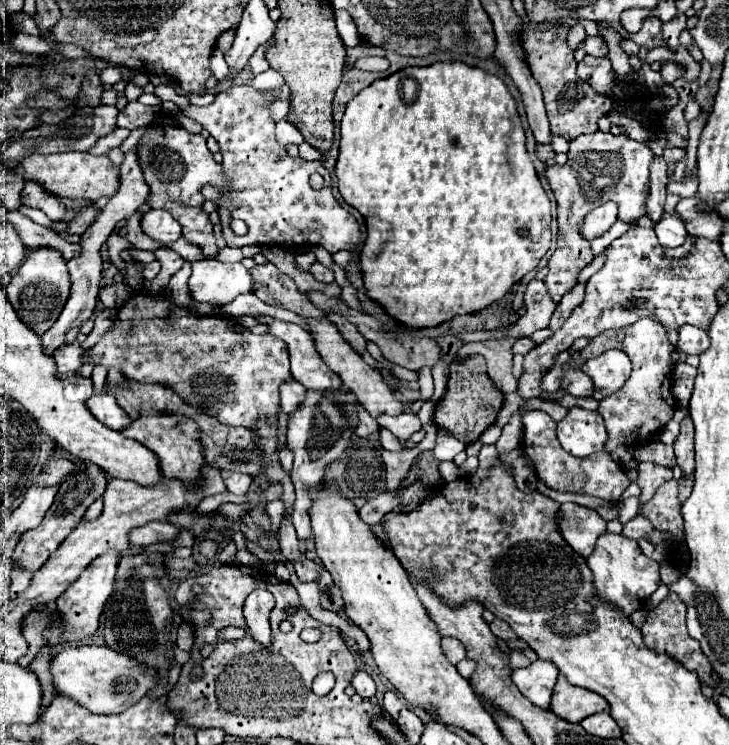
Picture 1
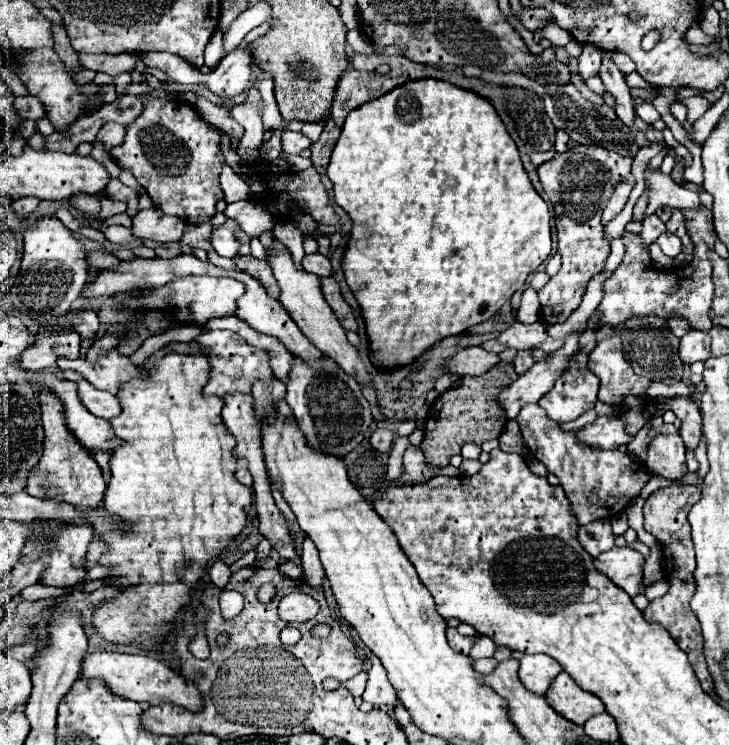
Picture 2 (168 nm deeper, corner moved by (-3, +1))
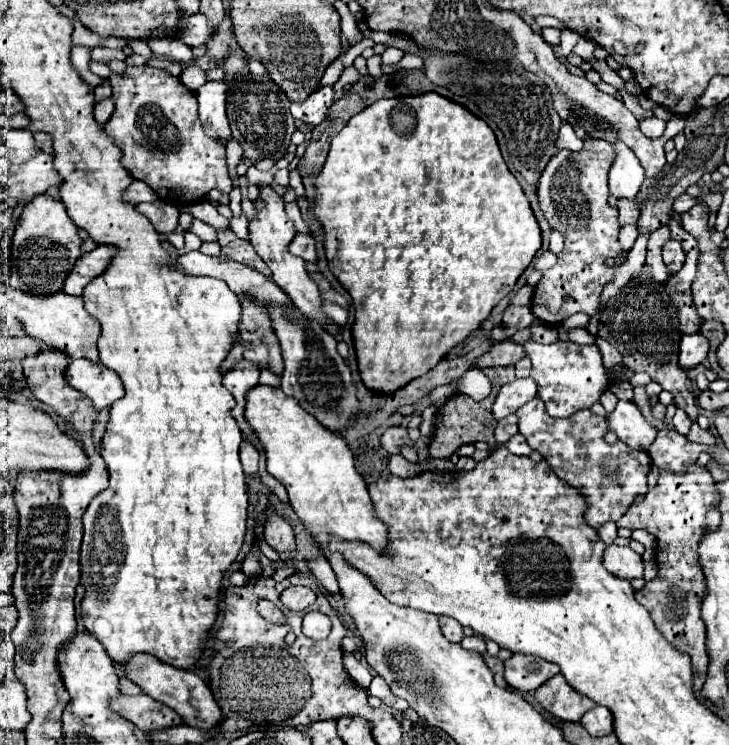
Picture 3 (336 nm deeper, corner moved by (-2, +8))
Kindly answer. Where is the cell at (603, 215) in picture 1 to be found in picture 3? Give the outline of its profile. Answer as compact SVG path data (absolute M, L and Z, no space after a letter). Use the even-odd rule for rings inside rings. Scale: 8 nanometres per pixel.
M614 143L614 151L616 157L610 167L610 195L634 199L644 181L642 165L638 163L634 151L630 151L624 143Z

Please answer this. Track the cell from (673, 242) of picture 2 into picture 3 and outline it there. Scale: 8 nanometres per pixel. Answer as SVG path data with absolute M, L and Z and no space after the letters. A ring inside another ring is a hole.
M668 241L666 245L664 245L664 263L666 263L666 267L668 267L668 271L670 271L670 275L676 275L680 269L682 269L682 265L684 265L684 261L686 261L686 253L684 253L684 249L682 249L682 245L678 243L678 241Z

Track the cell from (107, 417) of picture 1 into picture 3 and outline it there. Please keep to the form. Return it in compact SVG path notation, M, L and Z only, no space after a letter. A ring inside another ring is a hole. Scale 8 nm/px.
M74 359L66 369L68 383L92 399L94 407L100 411L110 407L116 399L124 395L122 379L118 373L110 371L102 363L90 363L88 359Z

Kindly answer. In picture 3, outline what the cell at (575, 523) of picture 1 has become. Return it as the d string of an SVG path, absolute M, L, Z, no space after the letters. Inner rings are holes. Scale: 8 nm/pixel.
M612 521L604 523L604 525L598 529L598 535L600 535L600 539L602 539L606 545L610 545L610 543L616 539L616 523L612 523Z

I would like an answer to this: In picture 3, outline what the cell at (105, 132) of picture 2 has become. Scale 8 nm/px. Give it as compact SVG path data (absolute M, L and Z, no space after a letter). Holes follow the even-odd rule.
M102 99L102 101L98 101L98 103L96 103L96 109L94 109L96 121L98 121L100 125L104 125L104 123L110 119L112 111L114 111L114 103L112 103L112 99Z

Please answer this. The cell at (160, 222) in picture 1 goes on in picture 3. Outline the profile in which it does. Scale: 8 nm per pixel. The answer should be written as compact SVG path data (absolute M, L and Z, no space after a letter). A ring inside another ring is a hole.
M152 201L152 203L140 203L136 209L150 219L154 229L158 233L172 233L178 227L178 207L166 201Z

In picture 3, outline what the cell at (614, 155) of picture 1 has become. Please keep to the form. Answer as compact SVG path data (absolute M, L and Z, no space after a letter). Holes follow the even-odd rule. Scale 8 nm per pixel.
M584 139L584 149L574 153L568 149L558 151L550 163L546 165L540 185L538 185L538 201L540 209L546 219L550 219L550 227L558 229L564 235L564 249L558 253L558 261L554 267L550 267L540 283L534 289L534 299L532 299L532 313L542 321L552 327L560 327L570 315L574 313L588 313L596 315L600 309L600 293L604 285L614 281L616 269L610 269L604 265L606 257L622 255L622 245L618 243L618 209L610 207L608 199L610 193L608 188L608 171L614 161L614 149L610 143L602 139Z

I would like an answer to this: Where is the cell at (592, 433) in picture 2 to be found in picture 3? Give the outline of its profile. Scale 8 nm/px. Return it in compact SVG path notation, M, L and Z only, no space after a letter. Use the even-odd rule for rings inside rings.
M618 401L616 409L610 415L608 421L610 431L618 435L624 443L628 443L632 449L642 449L648 451L650 443L656 439L656 427L652 427L640 409L632 401Z

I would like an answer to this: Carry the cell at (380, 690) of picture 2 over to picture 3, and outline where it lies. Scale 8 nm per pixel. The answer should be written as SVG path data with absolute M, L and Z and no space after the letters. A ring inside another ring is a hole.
M378 675L372 679L372 685L368 687L368 691L370 691L370 695L378 697L384 705L388 705L392 709L398 709L398 711L406 711L408 709L408 703L404 699L394 697L394 693L388 689L388 685L384 683L384 679L378 677Z

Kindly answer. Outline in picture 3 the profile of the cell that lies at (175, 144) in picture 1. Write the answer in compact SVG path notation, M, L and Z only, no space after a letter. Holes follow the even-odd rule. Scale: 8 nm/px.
M148 65L142 67L126 67L124 73L110 73L112 83L112 99L114 99L114 113L104 125L104 131L114 137L118 147L122 147L124 157L122 165L130 171L134 179L148 183L160 199L166 199L174 205L188 205L202 201L208 191L232 191L232 179L226 167L226 147L218 141L206 137L200 121L198 121L198 101L196 95L178 79L172 77L164 69L154 69Z

